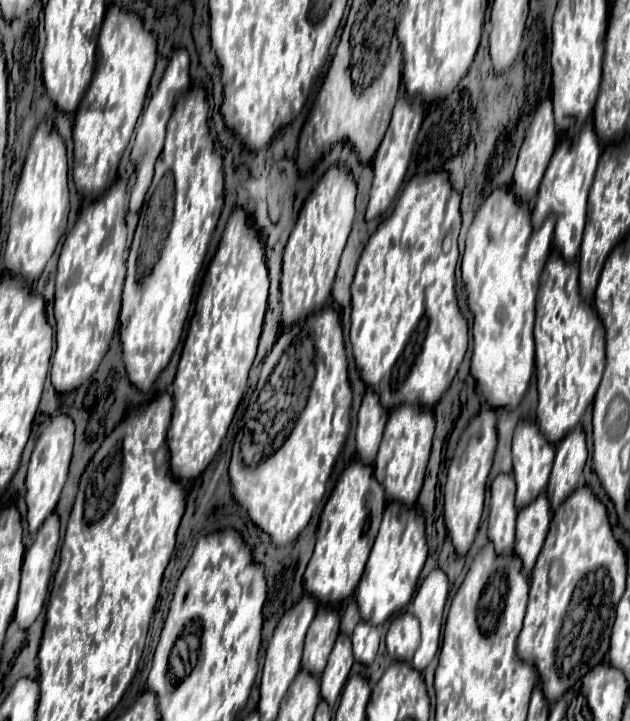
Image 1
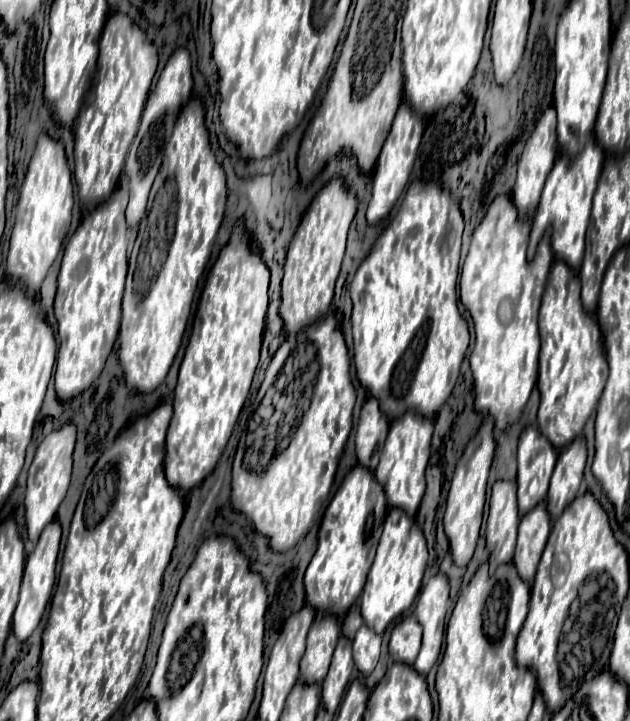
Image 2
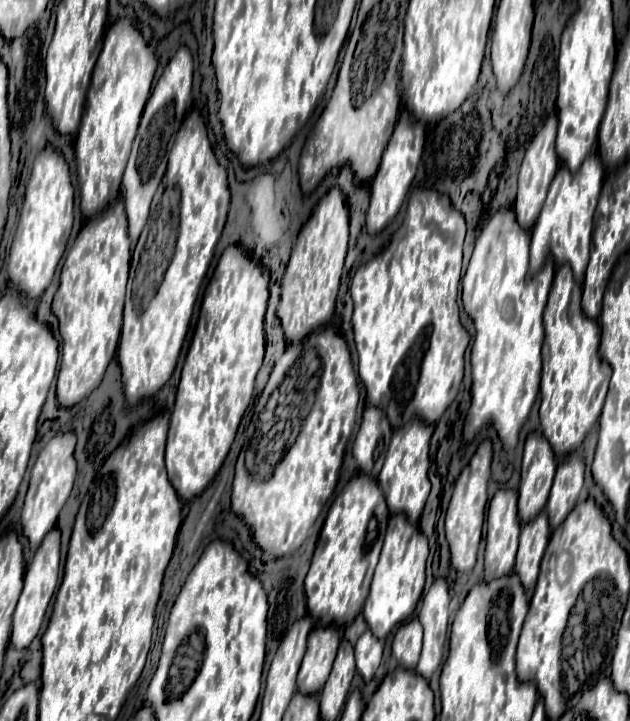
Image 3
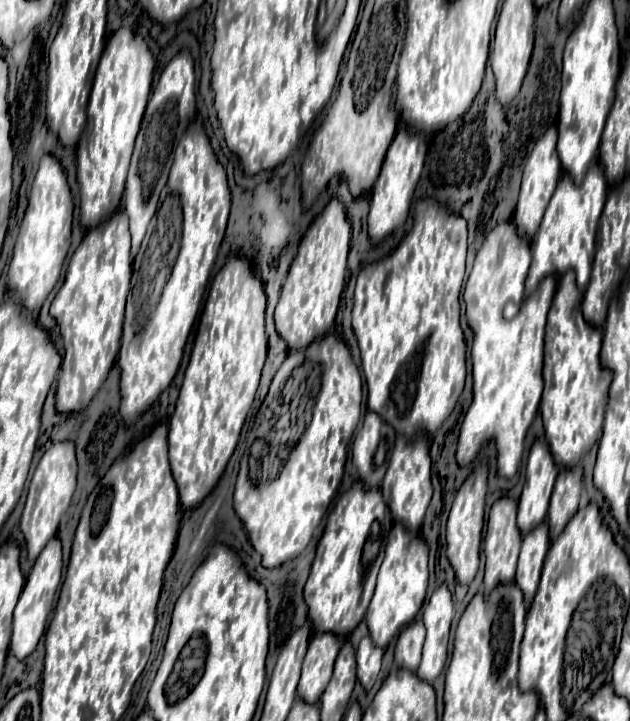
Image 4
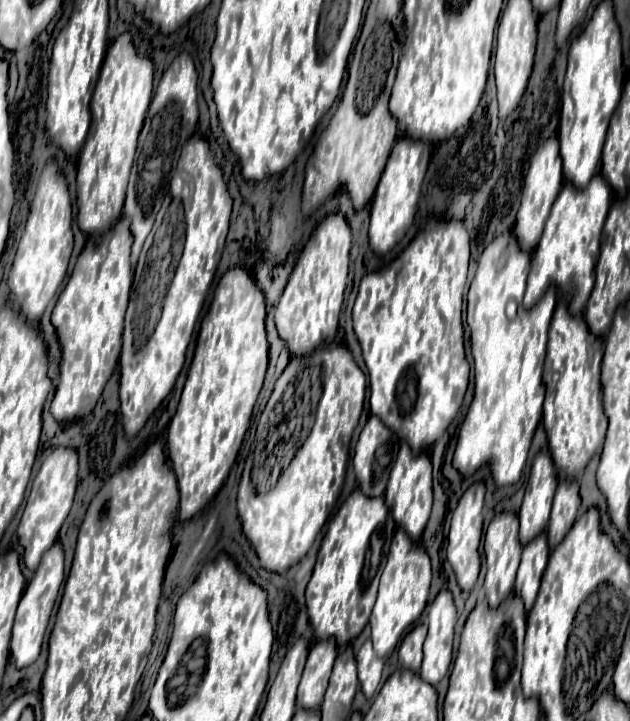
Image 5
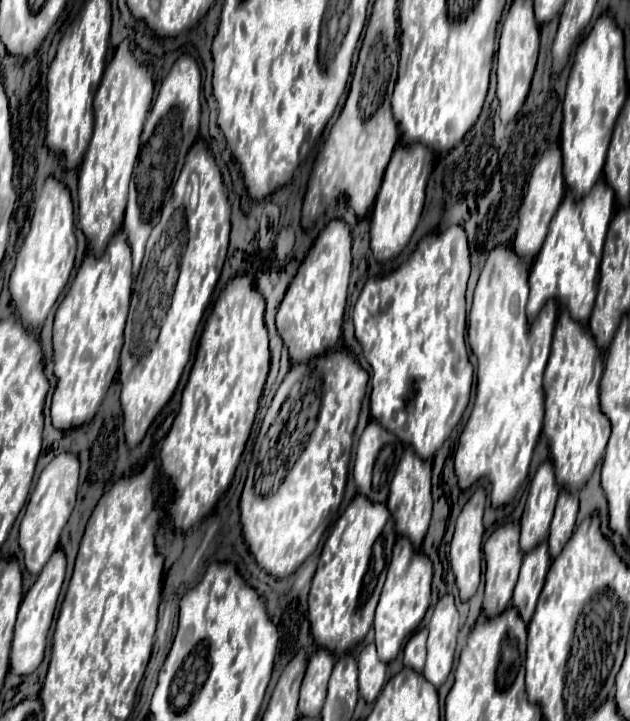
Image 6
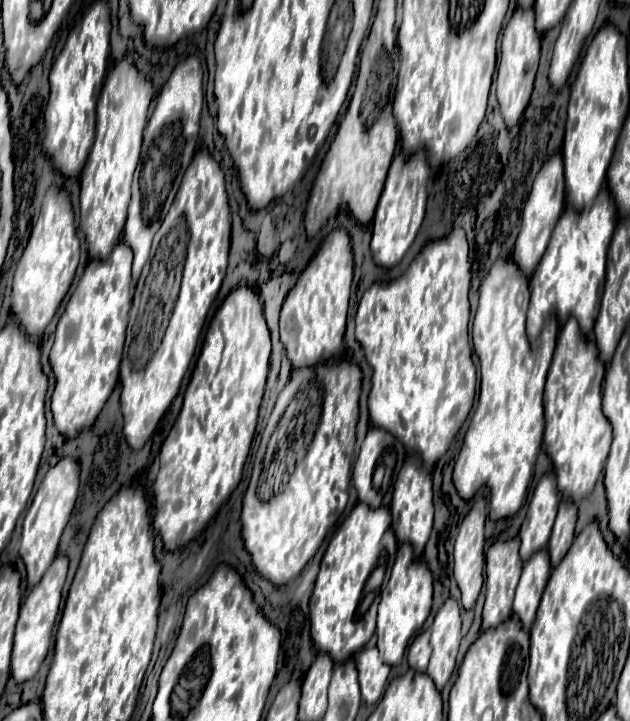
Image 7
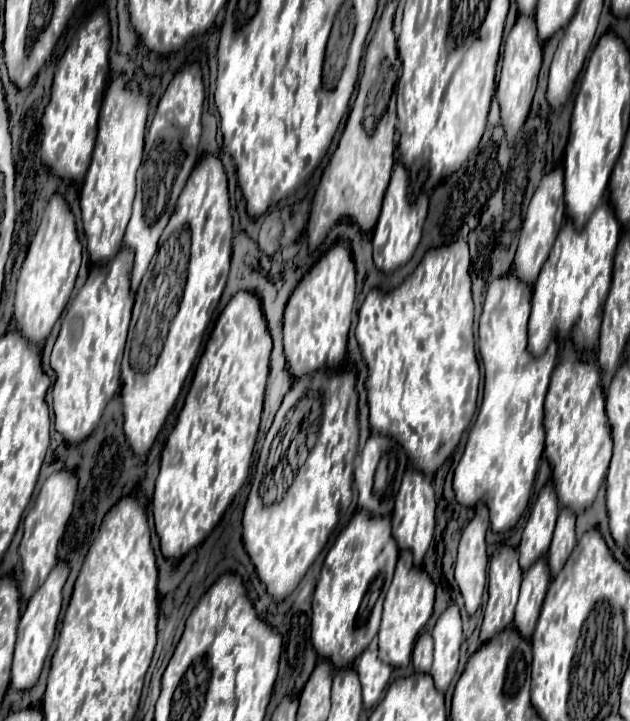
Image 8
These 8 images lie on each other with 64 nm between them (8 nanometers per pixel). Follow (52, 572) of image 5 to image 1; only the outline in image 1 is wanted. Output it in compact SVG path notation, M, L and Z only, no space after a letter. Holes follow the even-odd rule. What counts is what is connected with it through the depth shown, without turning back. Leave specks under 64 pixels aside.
M54 512L54 516L50 516L50 520L46 520L46 524L42 524L42 528L38 530L38 536L34 538L32 546L24 554L22 582L20 582L16 612L14 612L14 620L24 630L36 620L36 616L40 614L40 610L44 606L44 600L46 600L46 594L48 594L50 576L52 576L52 560L54 560L54 554L56 554L58 538L60 538L60 524L58 524L58 514Z

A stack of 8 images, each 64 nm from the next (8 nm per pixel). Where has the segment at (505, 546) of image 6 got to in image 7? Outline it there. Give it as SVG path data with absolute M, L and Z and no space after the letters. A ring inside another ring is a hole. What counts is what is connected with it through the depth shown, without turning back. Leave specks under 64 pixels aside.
M516 536L504 542L494 542L486 552L486 602L482 612L482 630L498 626L512 614L514 590L522 570L518 546L520 540Z

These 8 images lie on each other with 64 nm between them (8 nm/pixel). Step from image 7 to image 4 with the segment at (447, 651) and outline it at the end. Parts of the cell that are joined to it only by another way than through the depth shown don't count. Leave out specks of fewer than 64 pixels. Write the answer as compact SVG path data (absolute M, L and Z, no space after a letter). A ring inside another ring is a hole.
M440 584L422 606L422 620L426 626L426 642L422 650L422 662L418 666L418 676L426 682L434 682L434 678L442 672L446 664L448 650L448 634L452 622L452 594L446 584Z

